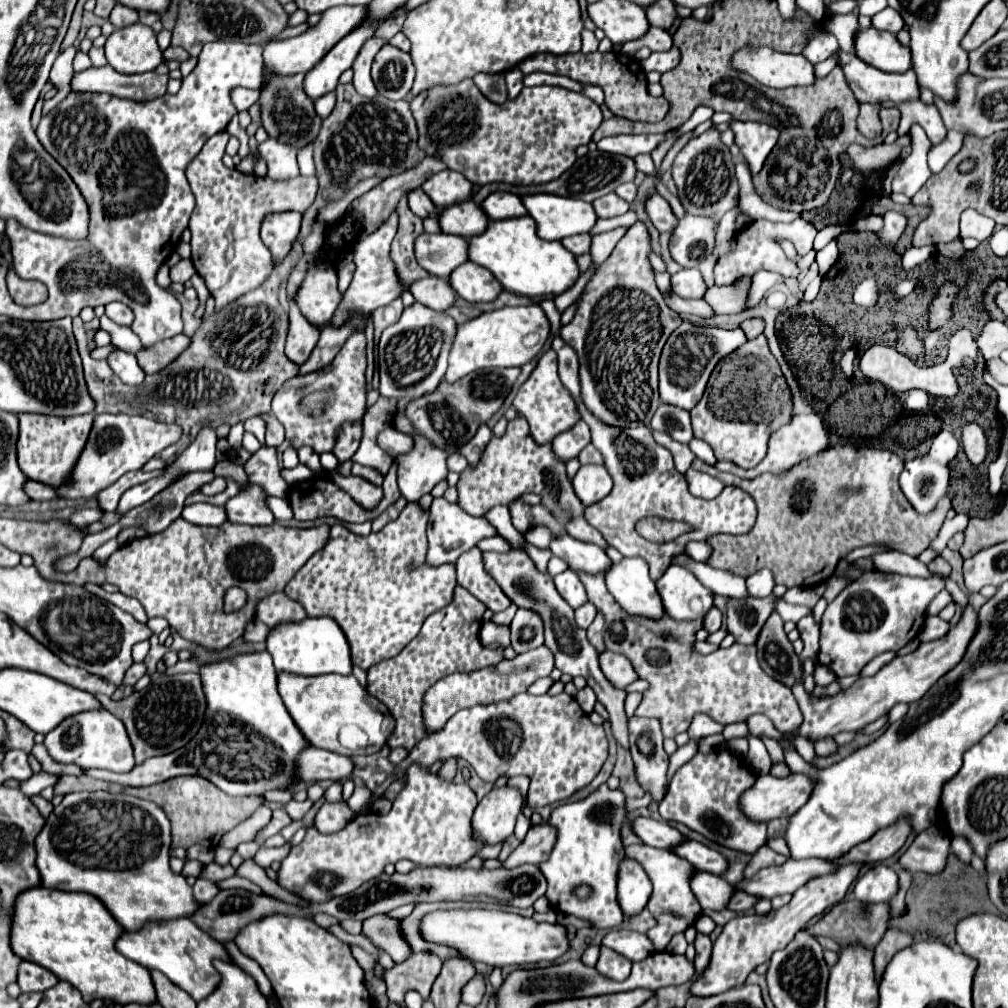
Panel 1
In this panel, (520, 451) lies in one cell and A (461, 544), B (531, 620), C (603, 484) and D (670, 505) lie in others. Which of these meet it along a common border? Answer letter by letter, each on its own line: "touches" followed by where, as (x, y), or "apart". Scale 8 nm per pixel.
A: touches (468, 512)
B: apart
C: touches (576, 496)
D: touches (575, 516)

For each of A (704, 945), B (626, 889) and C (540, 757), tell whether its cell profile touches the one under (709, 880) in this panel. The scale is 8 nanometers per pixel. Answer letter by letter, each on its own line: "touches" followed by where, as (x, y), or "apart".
A: apart
B: apart
C: apart

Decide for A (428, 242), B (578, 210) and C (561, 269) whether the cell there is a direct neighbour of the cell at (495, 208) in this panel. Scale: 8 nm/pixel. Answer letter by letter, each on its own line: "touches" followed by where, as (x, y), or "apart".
A: apart
B: touches (523, 205)
C: touches (507, 217)

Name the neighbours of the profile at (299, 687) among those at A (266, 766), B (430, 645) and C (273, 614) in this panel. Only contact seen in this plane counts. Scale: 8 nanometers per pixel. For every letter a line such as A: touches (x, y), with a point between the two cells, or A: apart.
A: touches (288, 711)
B: touches (393, 725)
C: apart

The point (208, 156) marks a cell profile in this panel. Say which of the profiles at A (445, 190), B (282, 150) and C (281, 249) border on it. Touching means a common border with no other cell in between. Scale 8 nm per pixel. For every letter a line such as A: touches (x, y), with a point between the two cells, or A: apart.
A: apart
B: touches (281, 179)
C: touches (260, 227)

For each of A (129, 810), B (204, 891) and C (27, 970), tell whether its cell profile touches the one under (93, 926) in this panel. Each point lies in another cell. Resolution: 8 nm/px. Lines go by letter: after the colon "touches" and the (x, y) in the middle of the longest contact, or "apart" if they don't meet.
A: touches (92, 895)
B: apart
C: touches (43, 966)

